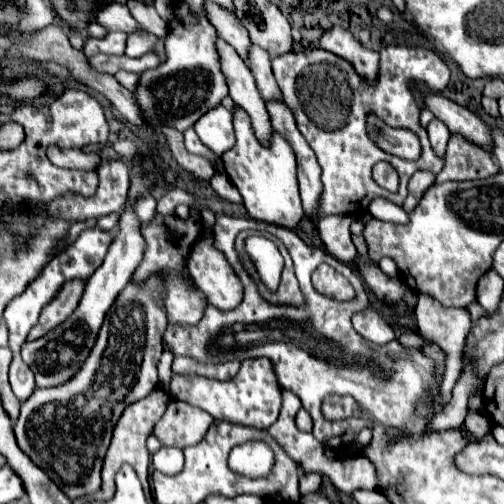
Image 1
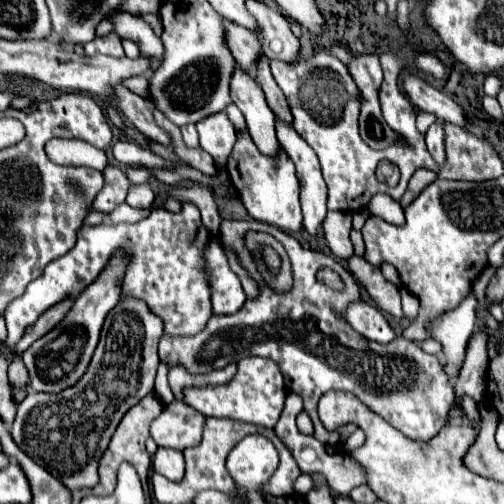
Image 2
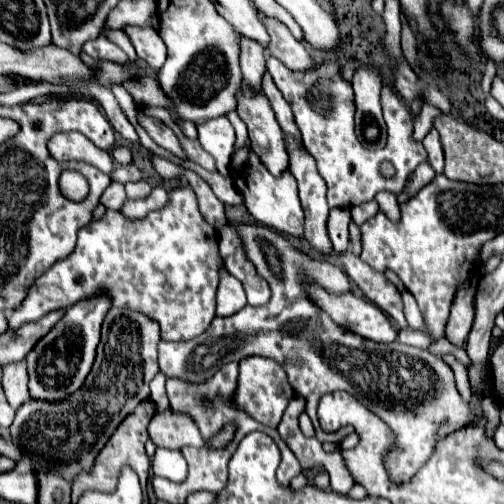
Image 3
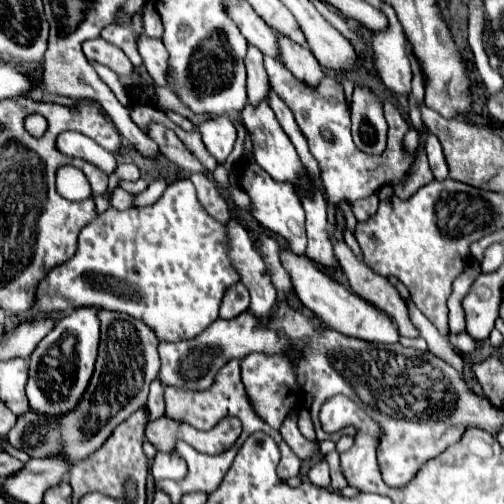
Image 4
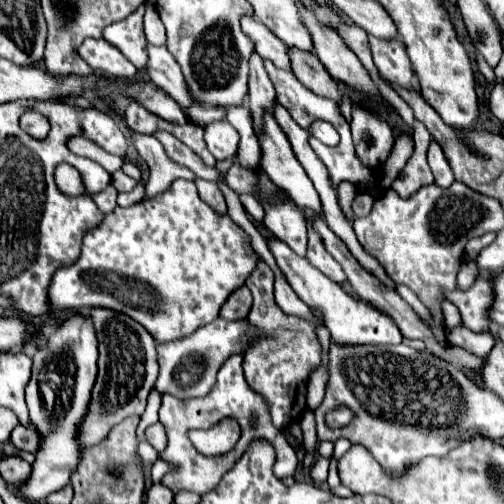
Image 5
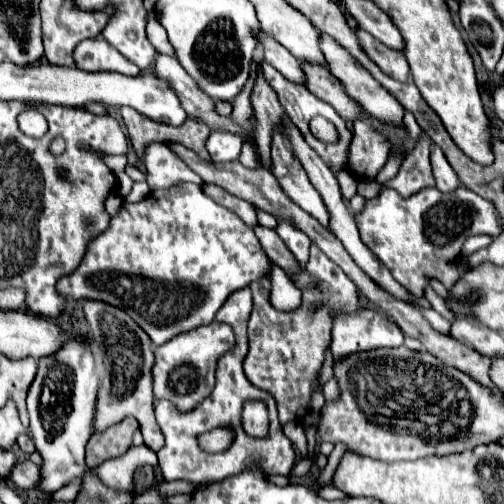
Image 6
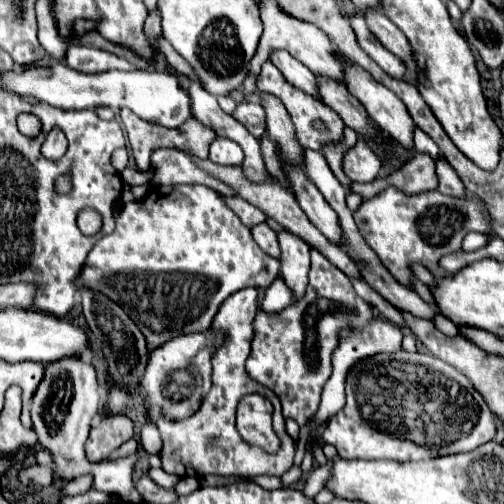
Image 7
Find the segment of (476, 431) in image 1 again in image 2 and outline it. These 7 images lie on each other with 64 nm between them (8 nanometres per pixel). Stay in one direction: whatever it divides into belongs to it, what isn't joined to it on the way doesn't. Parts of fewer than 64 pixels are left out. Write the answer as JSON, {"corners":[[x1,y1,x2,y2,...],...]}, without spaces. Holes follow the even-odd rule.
{"corners":[[464,396,462,398,462,408,464,408,464,414,466,418,470,420,472,426,480,426,480,416,478,416,478,408,476,408,476,402,470,398,470,396]]}

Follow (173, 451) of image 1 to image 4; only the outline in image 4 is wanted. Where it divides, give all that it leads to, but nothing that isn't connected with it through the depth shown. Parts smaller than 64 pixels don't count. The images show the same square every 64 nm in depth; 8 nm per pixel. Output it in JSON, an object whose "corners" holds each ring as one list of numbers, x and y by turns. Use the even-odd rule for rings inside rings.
{"corners":[[158,452,156,458,152,460,152,476,154,476,154,480,162,480,162,478,182,480,186,476,186,464,176,454]]}

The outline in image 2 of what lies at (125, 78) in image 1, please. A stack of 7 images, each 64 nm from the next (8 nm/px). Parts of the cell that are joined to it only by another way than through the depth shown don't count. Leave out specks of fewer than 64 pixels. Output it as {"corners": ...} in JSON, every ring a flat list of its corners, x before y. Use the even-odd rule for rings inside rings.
{"corners":[[134,76,130,80,124,80,122,86,126,86,128,90,132,90,142,98,150,98,150,80,146,76]]}

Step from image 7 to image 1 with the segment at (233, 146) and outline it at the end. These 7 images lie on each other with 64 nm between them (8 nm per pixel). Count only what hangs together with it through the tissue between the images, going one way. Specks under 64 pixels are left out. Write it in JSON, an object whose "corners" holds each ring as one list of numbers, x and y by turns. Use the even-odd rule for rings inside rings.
{"corners":[[216,106,208,114,204,114,194,124,194,130,202,144,210,148,218,158,222,158,222,154,234,146,232,114,224,106]]}

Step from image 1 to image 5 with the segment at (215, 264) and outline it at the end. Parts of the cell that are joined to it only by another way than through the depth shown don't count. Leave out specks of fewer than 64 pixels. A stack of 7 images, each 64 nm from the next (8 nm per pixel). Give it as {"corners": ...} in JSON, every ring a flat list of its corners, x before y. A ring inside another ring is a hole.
{"corners":[[244,286,244,288,238,288,236,292,232,292,232,296,224,302,224,308,220,310,220,316,224,320,246,320,248,312,250,312,250,306,252,306,252,294]]}

